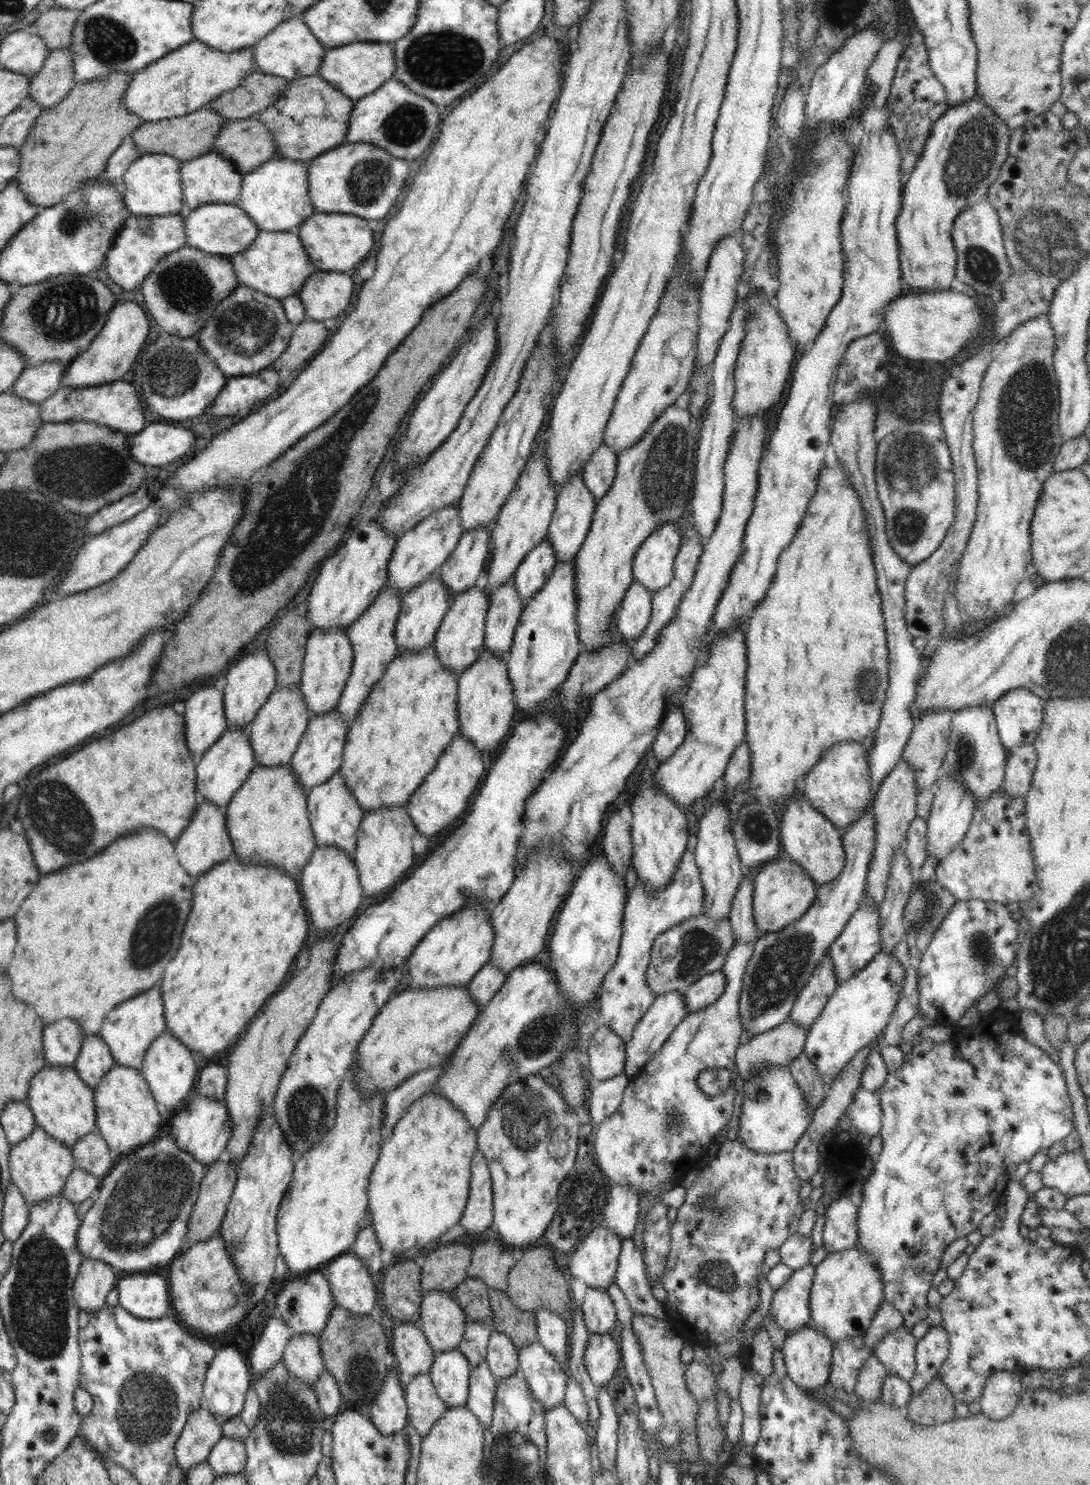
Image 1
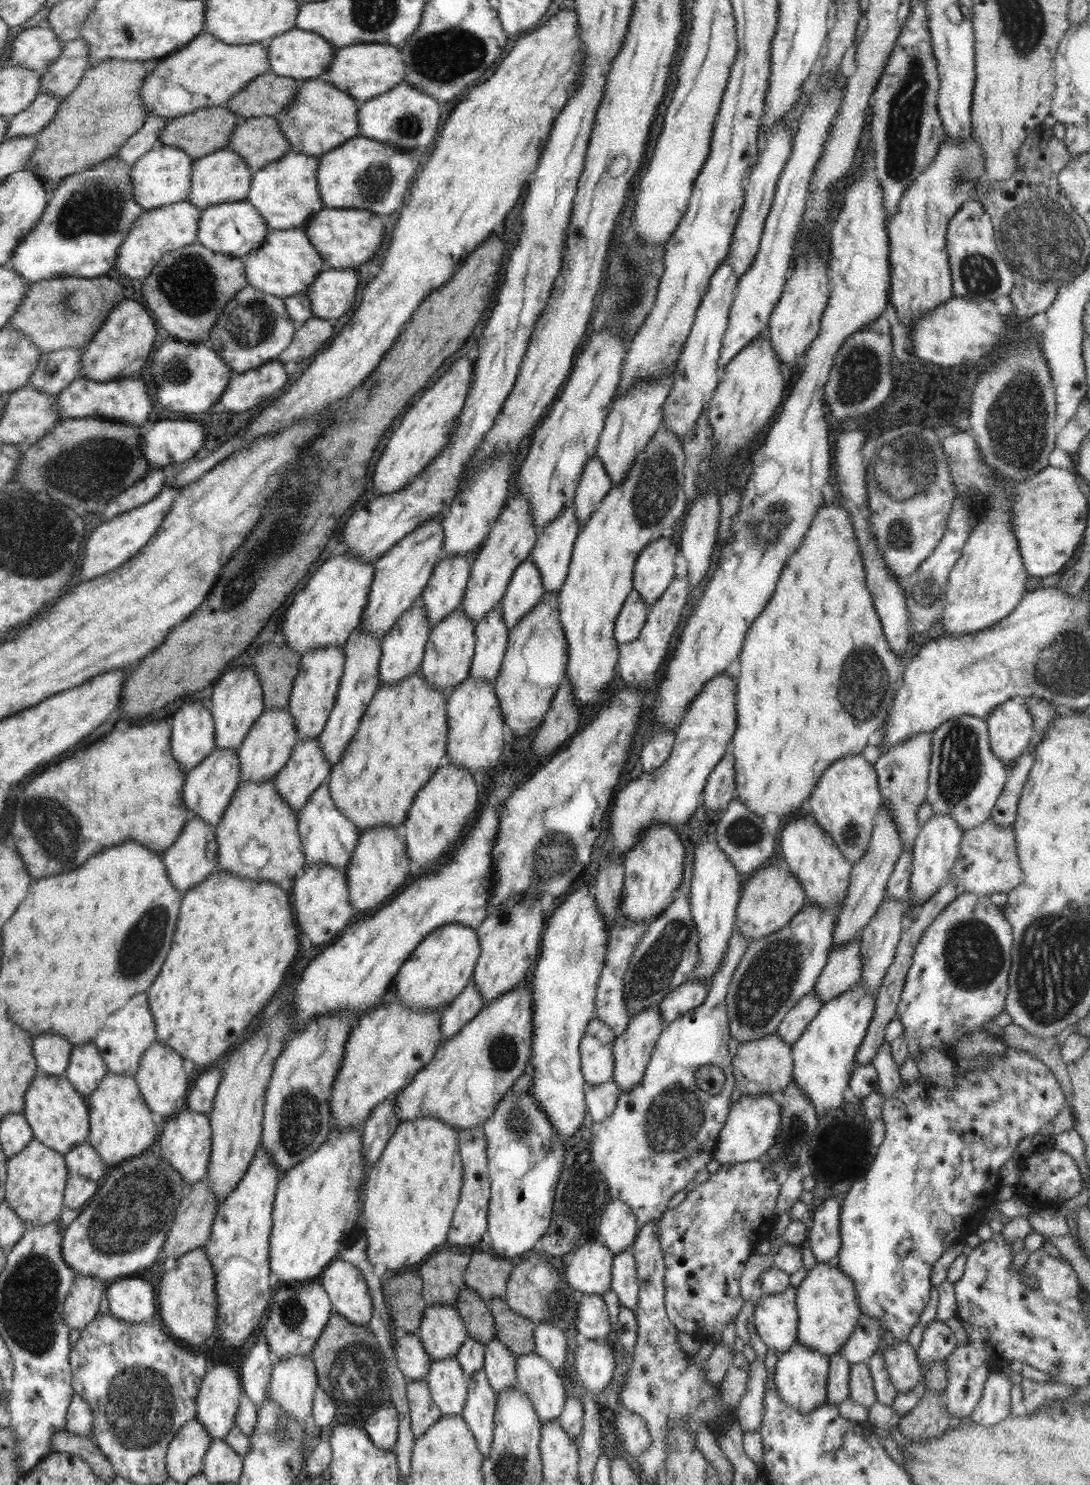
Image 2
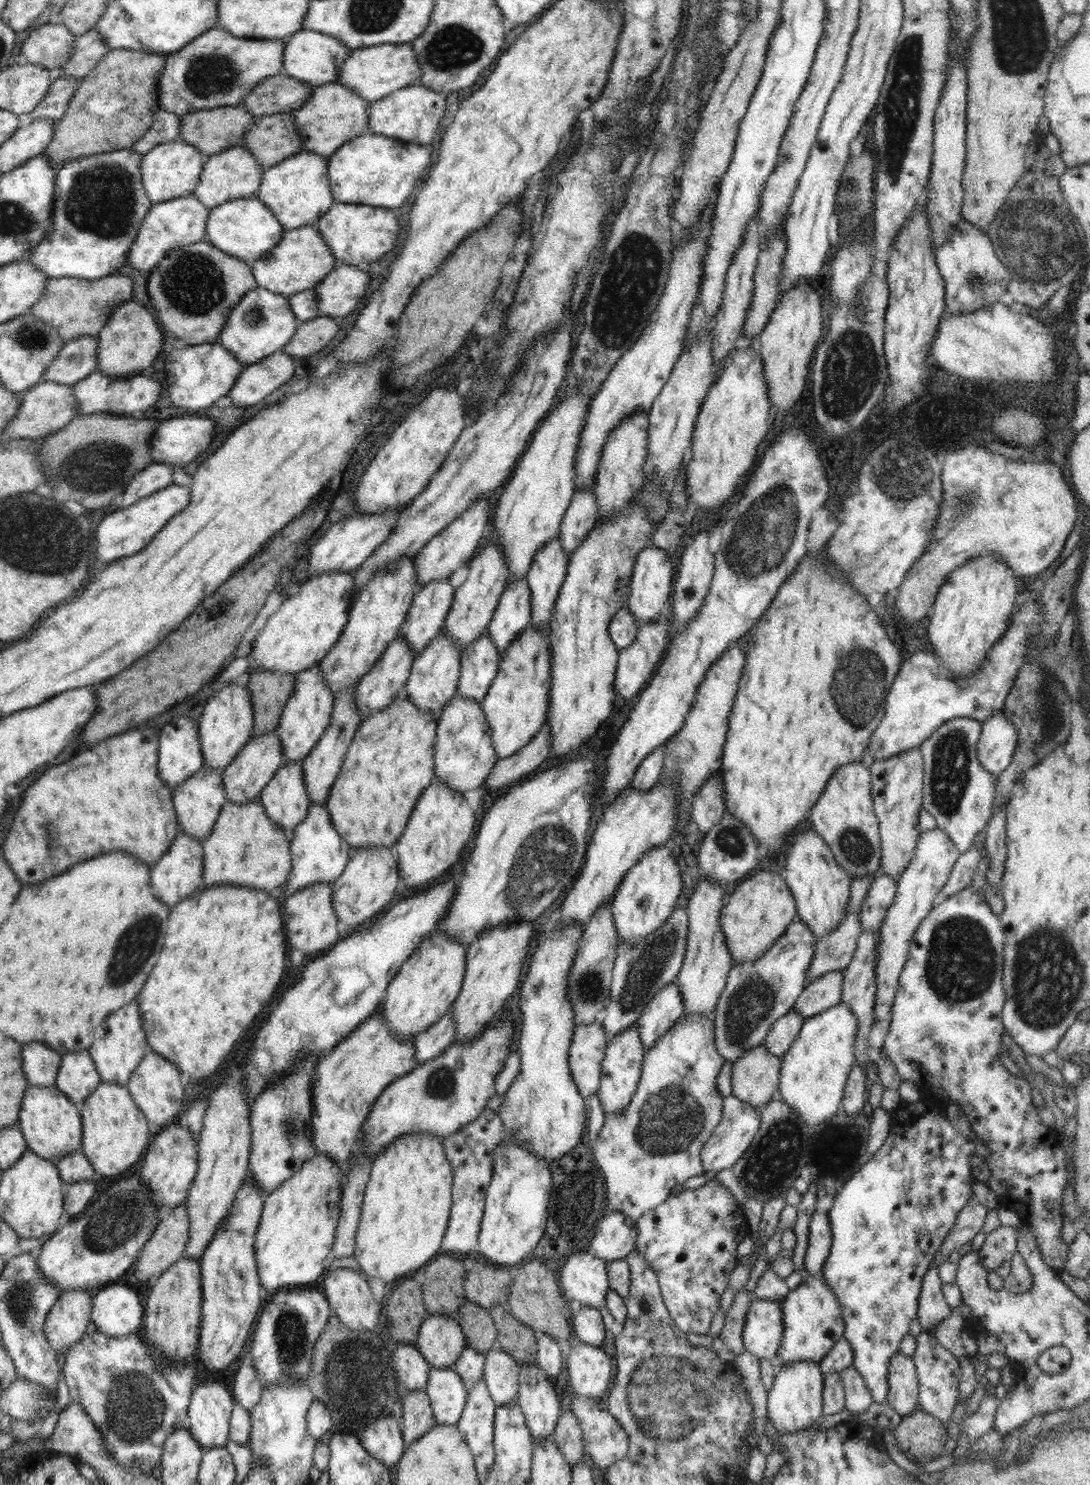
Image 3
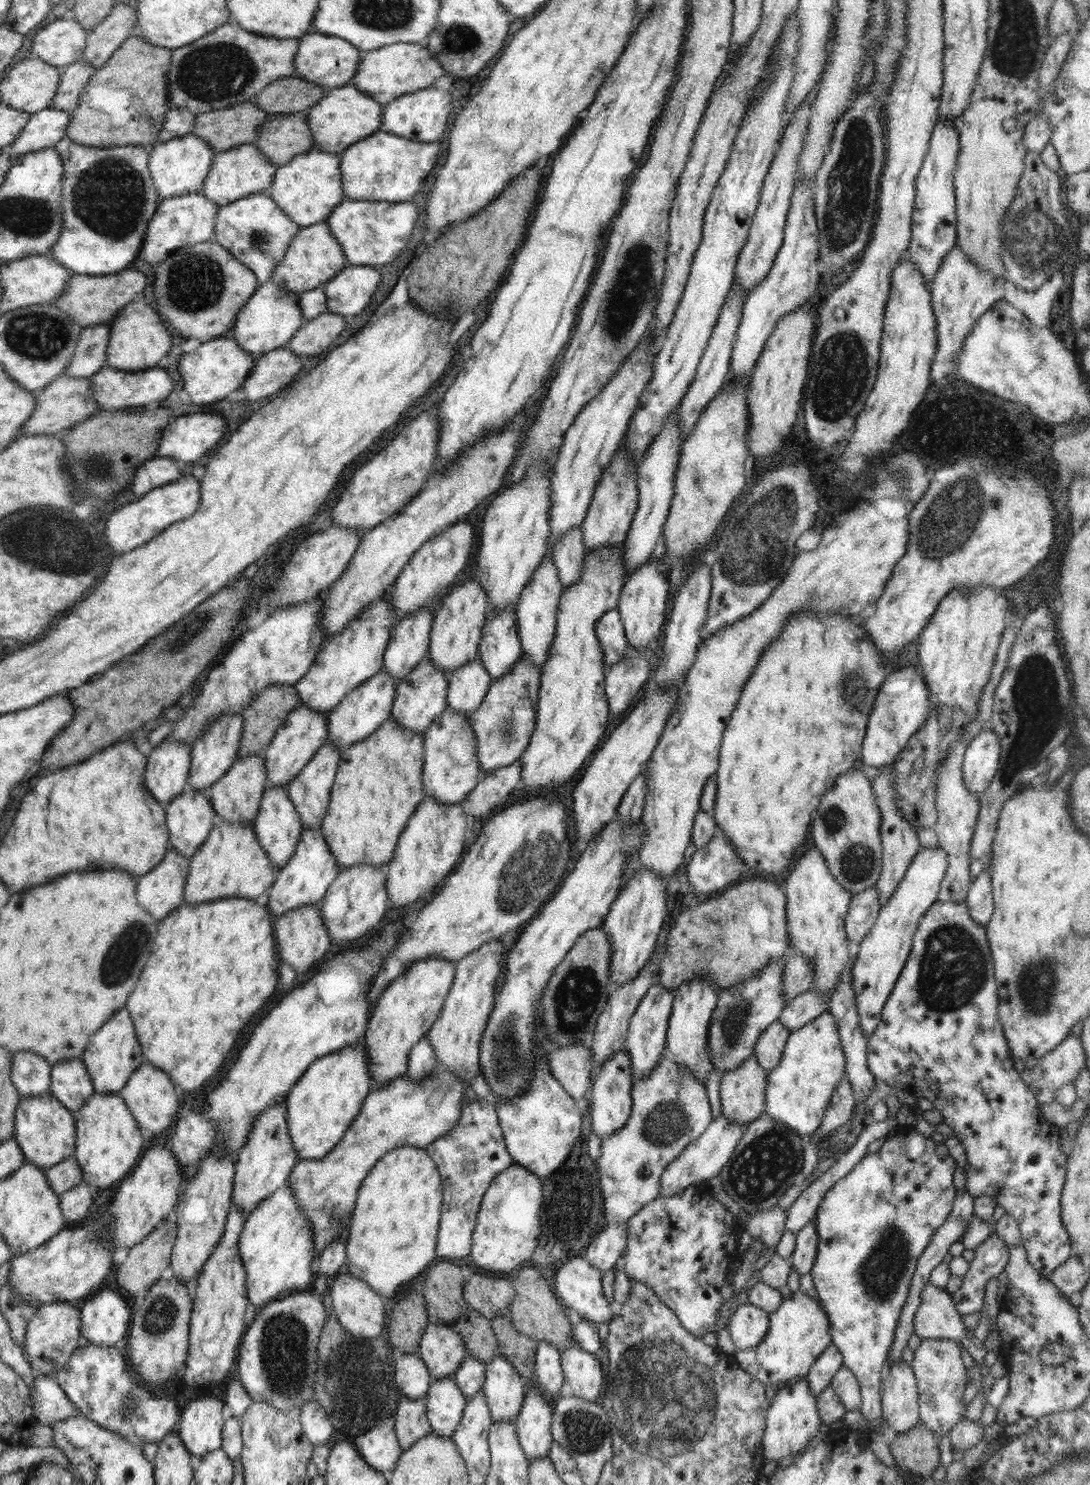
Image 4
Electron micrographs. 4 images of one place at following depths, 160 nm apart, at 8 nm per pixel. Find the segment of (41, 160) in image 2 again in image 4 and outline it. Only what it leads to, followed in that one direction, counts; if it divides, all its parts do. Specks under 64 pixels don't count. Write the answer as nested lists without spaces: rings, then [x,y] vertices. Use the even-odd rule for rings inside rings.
[[[131,34],[108,62],[92,73],[78,107],[70,114],[66,137],[96,148],[132,145],[150,149],[157,142],[166,113],[171,109],[167,83],[171,54],[171,49],[154,46]]]

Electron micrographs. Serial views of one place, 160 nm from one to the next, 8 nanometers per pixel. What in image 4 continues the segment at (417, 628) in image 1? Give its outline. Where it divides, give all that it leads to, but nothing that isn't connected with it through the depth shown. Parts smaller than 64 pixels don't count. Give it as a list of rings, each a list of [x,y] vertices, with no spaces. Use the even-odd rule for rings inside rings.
[[[385,670],[369,678],[347,694],[329,713],[327,713],[328,734],[335,746],[342,750],[351,744],[370,736],[384,721],[391,716],[391,708],[396,696],[395,684],[398,678],[390,676]]]

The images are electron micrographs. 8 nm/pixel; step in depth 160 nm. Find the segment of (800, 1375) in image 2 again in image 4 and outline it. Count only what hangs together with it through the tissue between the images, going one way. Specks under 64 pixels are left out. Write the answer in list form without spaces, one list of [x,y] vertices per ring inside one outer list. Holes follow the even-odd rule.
[[[805,1378],[783,1383],[774,1400],[769,1404],[766,1428],[763,1434],[763,1457],[770,1461],[780,1461],[786,1465],[791,1459],[800,1456],[811,1446],[822,1424],[818,1414],[817,1401]]]

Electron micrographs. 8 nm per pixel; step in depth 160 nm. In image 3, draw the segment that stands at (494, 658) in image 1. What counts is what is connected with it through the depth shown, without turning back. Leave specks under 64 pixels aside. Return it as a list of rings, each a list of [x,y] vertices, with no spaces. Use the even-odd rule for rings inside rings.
[[[455,694],[442,709],[437,720],[434,741],[435,778],[438,778],[438,781],[442,781],[444,784],[448,784],[450,789],[462,794],[465,791],[480,789],[498,759],[481,703]]]

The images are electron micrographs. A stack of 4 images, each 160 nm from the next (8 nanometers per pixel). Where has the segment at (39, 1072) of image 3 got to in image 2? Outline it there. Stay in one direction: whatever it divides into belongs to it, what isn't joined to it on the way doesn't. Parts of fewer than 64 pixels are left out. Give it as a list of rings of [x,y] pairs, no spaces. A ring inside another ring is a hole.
[[[44,1034],[34,1038],[34,1056],[37,1068],[46,1075],[64,1075],[73,1045],[59,1034]]]

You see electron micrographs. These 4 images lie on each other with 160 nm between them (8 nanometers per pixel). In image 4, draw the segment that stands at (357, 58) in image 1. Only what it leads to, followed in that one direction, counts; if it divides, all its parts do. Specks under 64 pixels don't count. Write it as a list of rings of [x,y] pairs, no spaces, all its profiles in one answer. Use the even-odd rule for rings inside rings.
[[[414,43],[386,44],[370,52],[362,51],[358,70],[351,82],[357,91],[365,93],[382,106],[400,96],[444,84],[447,72],[426,45]]]

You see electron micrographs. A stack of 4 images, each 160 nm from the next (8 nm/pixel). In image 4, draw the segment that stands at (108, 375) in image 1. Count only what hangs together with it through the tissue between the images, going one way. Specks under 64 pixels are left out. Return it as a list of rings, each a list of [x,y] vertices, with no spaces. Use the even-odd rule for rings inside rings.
[[[143,301],[130,302],[119,310],[109,325],[106,366],[119,371],[141,371],[156,367],[172,348],[172,338],[162,324],[162,316]]]

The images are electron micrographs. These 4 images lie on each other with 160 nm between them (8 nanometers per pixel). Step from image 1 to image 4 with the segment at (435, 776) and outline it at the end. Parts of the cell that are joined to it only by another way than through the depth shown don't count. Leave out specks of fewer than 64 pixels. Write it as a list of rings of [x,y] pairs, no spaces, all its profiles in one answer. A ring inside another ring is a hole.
[[[425,796],[400,834],[392,860],[383,867],[392,907],[402,908],[416,902],[422,894],[432,892],[438,882],[441,883],[452,872],[454,864],[463,856],[466,818],[467,814],[460,804],[442,804],[432,796]]]

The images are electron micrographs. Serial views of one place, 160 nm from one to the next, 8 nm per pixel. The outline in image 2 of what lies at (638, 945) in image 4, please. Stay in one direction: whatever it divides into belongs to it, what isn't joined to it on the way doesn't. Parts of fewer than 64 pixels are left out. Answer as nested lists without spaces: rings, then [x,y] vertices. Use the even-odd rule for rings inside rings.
[[[655,824],[642,832],[638,844],[625,854],[621,907],[629,922],[652,921],[673,901],[683,879],[685,848],[674,826]]]

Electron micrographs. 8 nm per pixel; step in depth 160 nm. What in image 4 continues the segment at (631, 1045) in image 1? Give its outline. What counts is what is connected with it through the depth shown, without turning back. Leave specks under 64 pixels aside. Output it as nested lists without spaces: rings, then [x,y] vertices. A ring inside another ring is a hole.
[[[626,1050],[614,1053],[597,1071],[591,1086],[590,1110],[587,1114],[587,1131],[595,1132],[601,1139],[614,1134],[626,1124],[632,1110],[631,1090],[634,1084],[630,1055]]]

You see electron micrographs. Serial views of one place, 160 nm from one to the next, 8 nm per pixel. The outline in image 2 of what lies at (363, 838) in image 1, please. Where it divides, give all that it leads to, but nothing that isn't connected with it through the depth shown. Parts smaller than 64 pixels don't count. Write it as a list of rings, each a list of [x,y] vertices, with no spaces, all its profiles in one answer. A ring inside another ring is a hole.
[[[396,826],[367,828],[359,834],[358,843],[350,862],[345,866],[345,875],[349,888],[350,905],[357,912],[357,918],[370,916],[376,906],[398,893],[398,887],[410,876],[406,841],[400,840]]]

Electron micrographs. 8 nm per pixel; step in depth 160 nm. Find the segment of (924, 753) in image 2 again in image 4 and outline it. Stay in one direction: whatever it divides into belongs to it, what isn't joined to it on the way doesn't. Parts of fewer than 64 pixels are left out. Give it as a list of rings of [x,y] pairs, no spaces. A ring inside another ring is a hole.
[[[893,763],[879,767],[879,769],[878,776],[871,782],[874,800],[876,800],[880,814],[882,814],[880,840],[883,855],[881,873],[879,879],[875,882],[875,889],[877,890],[879,898],[881,898],[881,902],[886,904],[898,886],[898,883],[903,879],[912,859],[922,847],[919,842],[918,832],[902,816],[900,807],[896,805],[896,789],[894,789],[894,783],[892,783],[892,774],[894,774]]]

